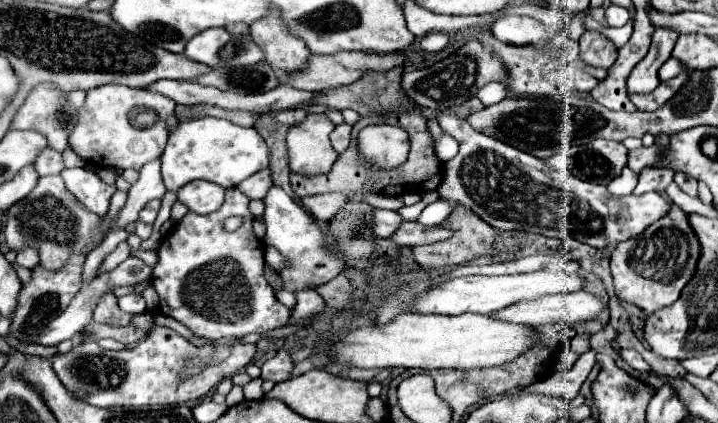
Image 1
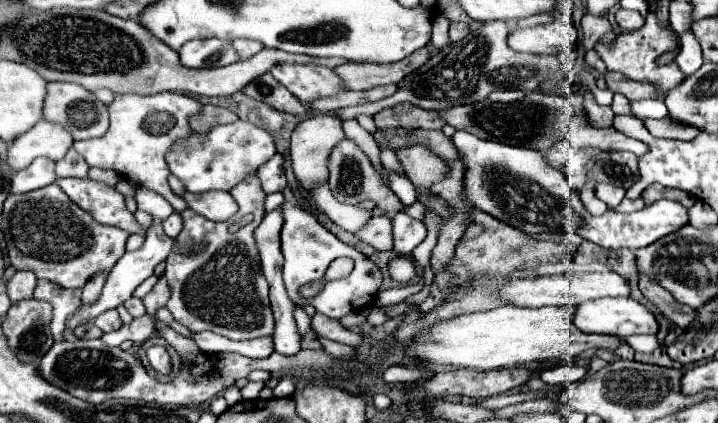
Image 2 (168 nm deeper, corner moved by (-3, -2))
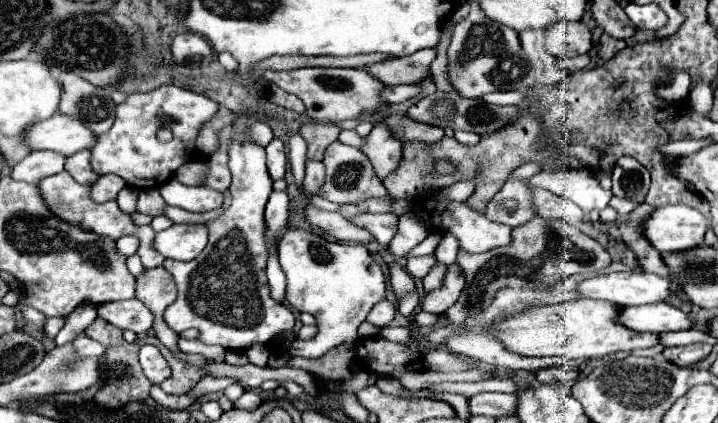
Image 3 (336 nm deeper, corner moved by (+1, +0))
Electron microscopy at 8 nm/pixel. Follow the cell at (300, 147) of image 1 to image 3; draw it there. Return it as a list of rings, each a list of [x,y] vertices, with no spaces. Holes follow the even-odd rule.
[[[315,121],[303,123],[299,129],[299,135],[307,143],[307,159],[323,161],[325,149],[333,141],[338,140],[339,133],[341,133],[341,127],[335,123],[315,123]]]

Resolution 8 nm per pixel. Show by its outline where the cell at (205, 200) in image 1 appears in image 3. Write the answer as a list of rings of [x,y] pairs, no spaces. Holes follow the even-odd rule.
[[[167,181],[163,187],[159,187],[159,193],[167,205],[181,207],[185,211],[193,213],[205,213],[219,209],[223,205],[223,193],[209,189],[209,187],[187,187],[179,181]]]

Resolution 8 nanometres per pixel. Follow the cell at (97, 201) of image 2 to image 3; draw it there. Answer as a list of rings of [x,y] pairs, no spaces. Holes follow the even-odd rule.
[[[61,171],[57,175],[51,175],[51,177],[45,177],[41,183],[39,183],[39,189],[49,205],[49,209],[59,215],[61,219],[73,223],[73,225],[79,225],[81,229],[87,229],[87,231],[95,231],[103,237],[111,237],[111,239],[119,239],[123,235],[137,235],[141,245],[139,245],[139,257],[141,257],[141,263],[143,267],[151,269],[151,267],[159,267],[163,265],[165,257],[159,255],[155,249],[151,249],[151,243],[153,243],[153,237],[155,237],[155,231],[151,229],[151,225],[135,225],[131,215],[129,213],[123,213],[119,209],[119,205],[115,201],[107,201],[107,203],[95,203],[91,201],[89,197],[89,185],[79,185],[67,171]]]

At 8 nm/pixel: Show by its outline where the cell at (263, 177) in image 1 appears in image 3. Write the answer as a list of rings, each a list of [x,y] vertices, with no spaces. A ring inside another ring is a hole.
[[[273,139],[265,151],[267,151],[267,171],[271,175],[273,181],[283,179],[285,177],[285,151],[283,151],[283,141],[281,139]]]

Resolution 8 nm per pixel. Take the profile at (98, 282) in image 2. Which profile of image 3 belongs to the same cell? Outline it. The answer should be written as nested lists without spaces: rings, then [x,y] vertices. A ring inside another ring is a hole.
[[[85,303],[79,305],[73,313],[69,313],[65,327],[59,331],[59,335],[55,337],[57,345],[65,345],[69,341],[73,341],[77,335],[81,335],[85,331],[85,327],[97,317],[97,305],[93,303]]]

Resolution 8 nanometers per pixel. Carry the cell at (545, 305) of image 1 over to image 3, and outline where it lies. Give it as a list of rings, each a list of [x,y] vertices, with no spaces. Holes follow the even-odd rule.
[[[647,303],[647,305],[627,305],[619,311],[619,323],[631,327],[639,333],[661,333],[661,331],[681,331],[691,327],[691,319],[675,307],[665,303]]]

